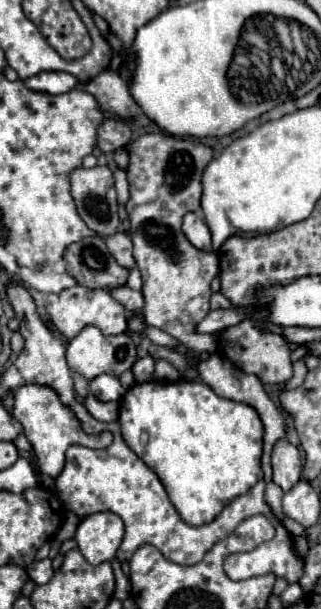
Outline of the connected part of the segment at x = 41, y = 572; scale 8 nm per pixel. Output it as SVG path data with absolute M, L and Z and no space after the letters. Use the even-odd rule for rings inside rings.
M41 559L41 561L33 561L31 565L25 567L29 579L35 585L45 585L51 577L53 577L53 567L51 567L51 559Z

